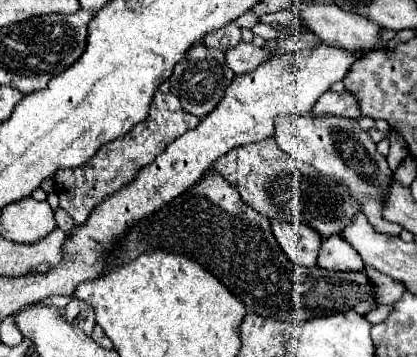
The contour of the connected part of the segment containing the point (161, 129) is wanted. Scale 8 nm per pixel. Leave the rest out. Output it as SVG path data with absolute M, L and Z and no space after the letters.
M160 90L154 94L154 100L150 104L150 114L146 120L136 124L130 132L124 136L100 146L100 150L82 166L78 168L64 168L54 174L54 184L56 184L56 194L60 196L60 208L74 218L74 222L80 226L88 220L90 212L94 206L120 190L124 184L132 182L134 176L138 174L140 168L148 166L154 162L158 154L164 152L164 148L174 142L174 138L182 136L184 132L192 130L198 126L198 118L188 114L180 102L174 98L174 94L162 94Z

